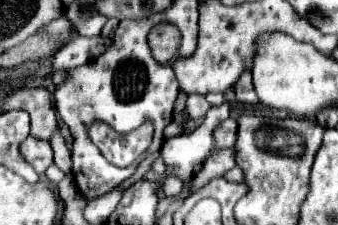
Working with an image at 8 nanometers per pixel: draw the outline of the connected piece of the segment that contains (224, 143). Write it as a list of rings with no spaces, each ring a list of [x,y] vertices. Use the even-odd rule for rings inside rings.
[[[227,118],[215,128],[215,148],[229,148],[237,140],[237,120]]]

